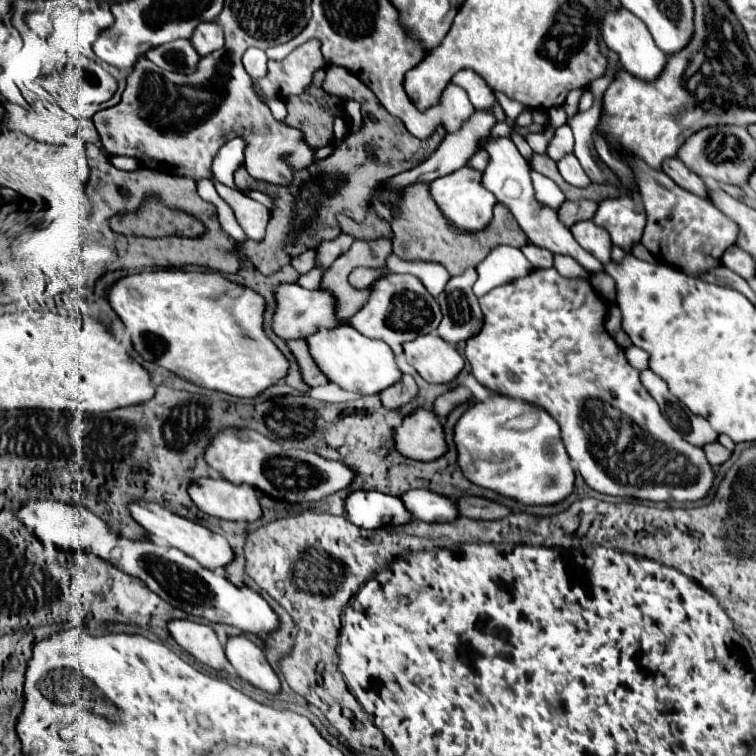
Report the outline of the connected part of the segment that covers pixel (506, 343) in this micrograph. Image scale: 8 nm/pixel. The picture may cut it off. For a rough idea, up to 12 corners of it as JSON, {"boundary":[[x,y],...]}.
{"boundary":[[587,278],[479,298],[493,392],[549,412],[593,490],[707,496]]}

